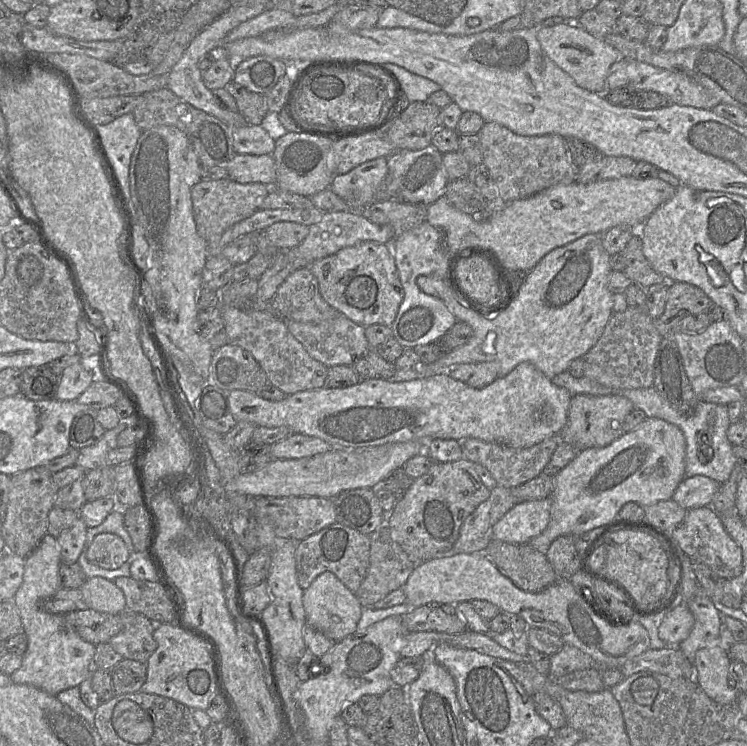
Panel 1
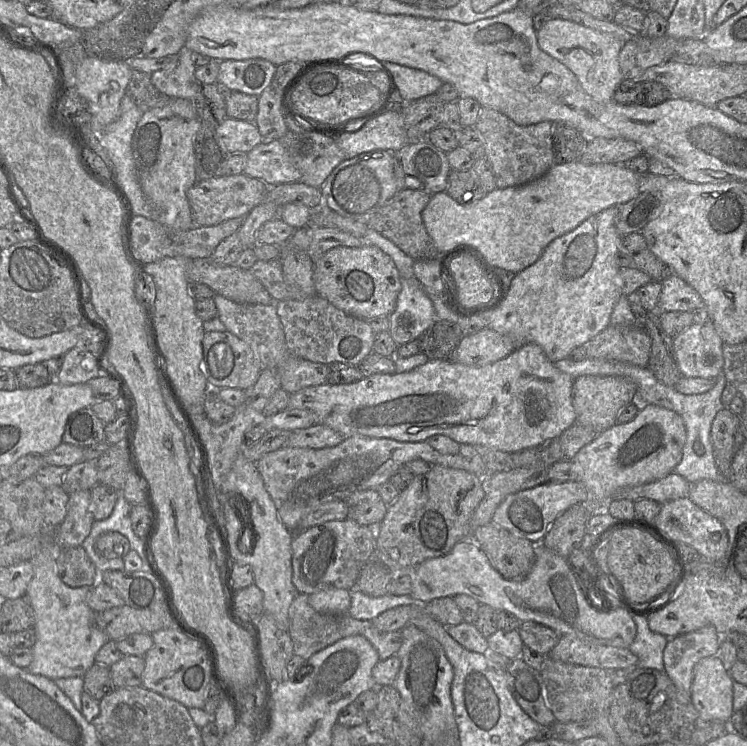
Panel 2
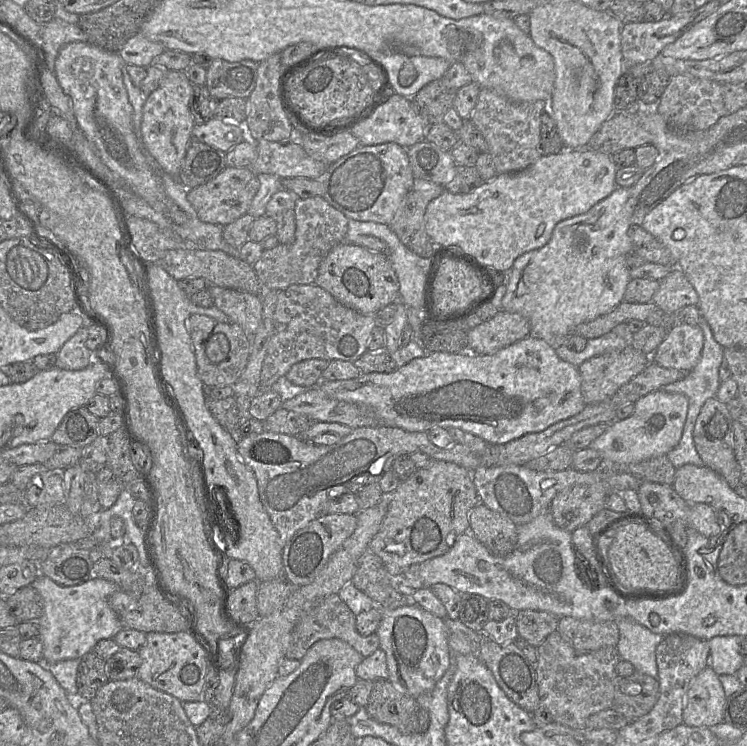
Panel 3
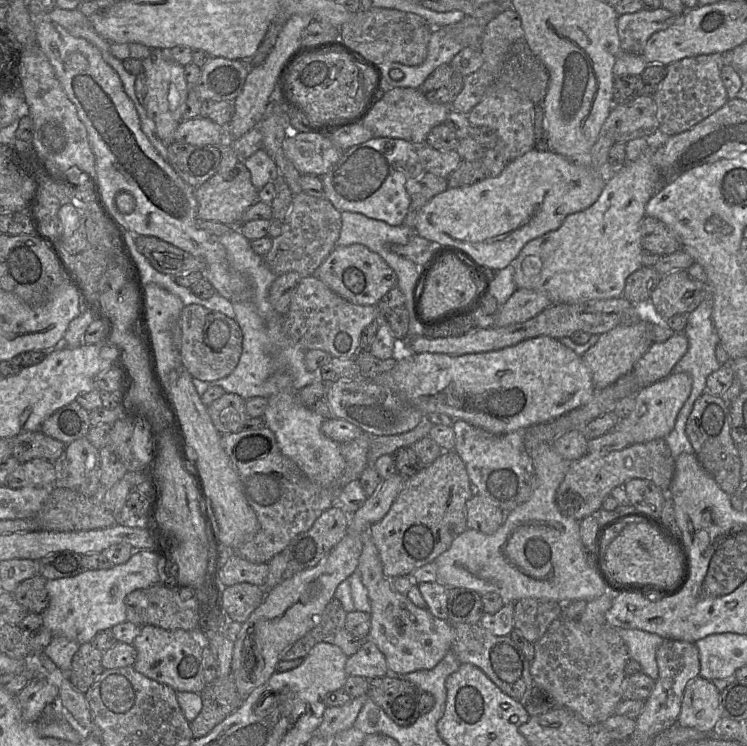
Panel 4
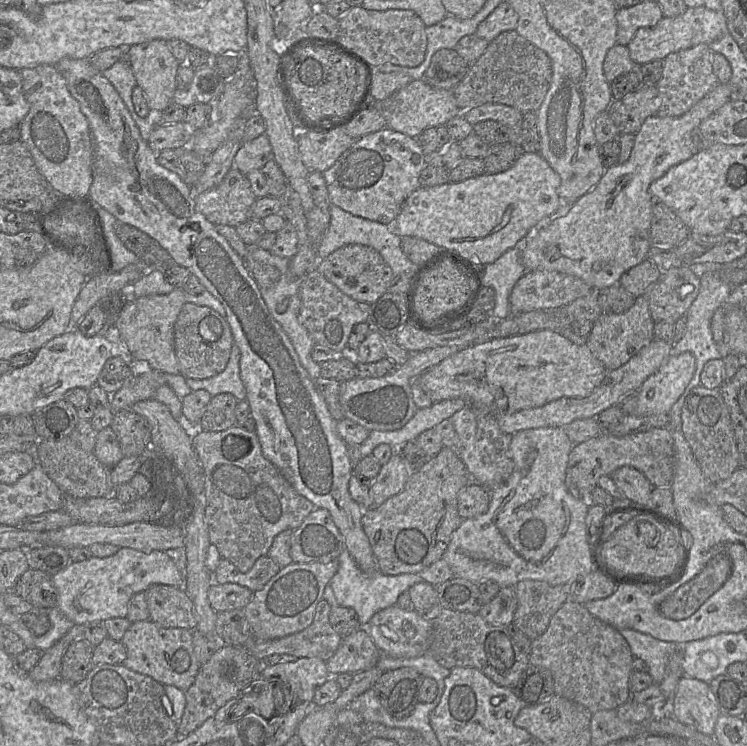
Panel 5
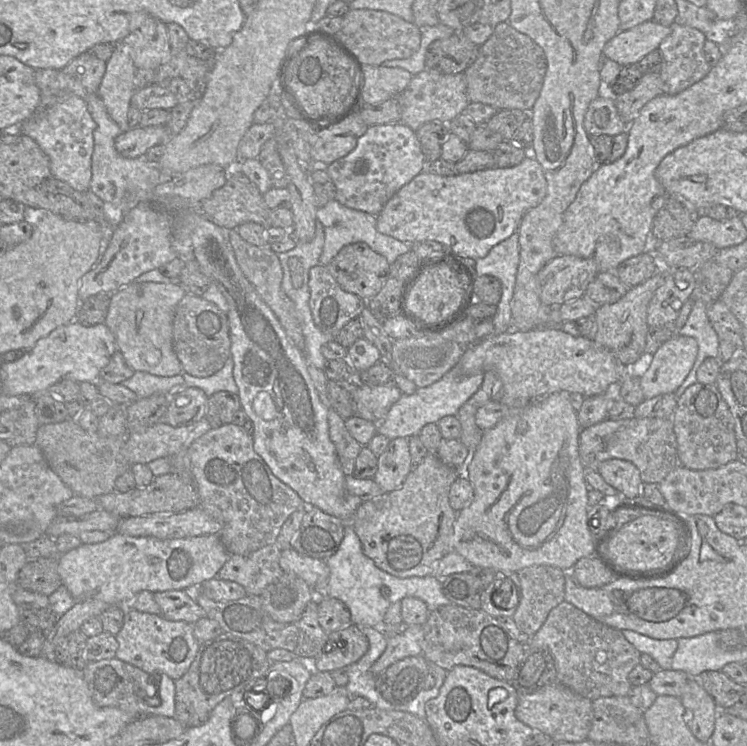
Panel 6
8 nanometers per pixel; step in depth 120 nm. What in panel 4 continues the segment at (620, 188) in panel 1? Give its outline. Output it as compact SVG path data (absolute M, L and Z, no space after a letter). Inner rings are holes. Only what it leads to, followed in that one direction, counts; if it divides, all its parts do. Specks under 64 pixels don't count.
M600 135L590 153L590 165L575 163L553 151L528 151L507 162L496 177L486 177L474 184L447 188L431 198L419 211L415 233L429 241L464 249L487 268L501 270L510 265L529 241L557 230L565 218L590 207L599 198L606 184L608 153L615 142Z

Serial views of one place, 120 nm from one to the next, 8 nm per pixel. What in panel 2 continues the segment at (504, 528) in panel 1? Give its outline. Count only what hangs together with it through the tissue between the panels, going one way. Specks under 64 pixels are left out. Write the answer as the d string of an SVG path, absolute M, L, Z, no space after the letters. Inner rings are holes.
M577 481L546 482L508 495L497 507L492 522L509 532L530 540L543 543L551 524L571 506L588 500L588 491Z

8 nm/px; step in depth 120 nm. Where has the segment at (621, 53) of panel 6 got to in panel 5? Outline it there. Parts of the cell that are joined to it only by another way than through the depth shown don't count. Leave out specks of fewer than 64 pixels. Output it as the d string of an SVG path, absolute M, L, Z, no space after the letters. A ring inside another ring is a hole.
M700 6L696 8L687 8L682 15L676 17L663 17L655 26L638 29L627 45L627 48L629 50L630 58L636 64L643 65L654 60L664 60L671 53L686 50L699 44L710 45L723 37L726 33L728 33L728 29L723 12L713 11L707 9L705 6Z

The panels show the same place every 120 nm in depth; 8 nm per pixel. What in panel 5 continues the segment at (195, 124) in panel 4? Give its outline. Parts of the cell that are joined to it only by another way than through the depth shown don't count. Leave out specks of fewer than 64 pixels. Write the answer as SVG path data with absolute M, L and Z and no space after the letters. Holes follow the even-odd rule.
M183 121L157 125L152 129L147 143L154 152L185 147L195 130Z

